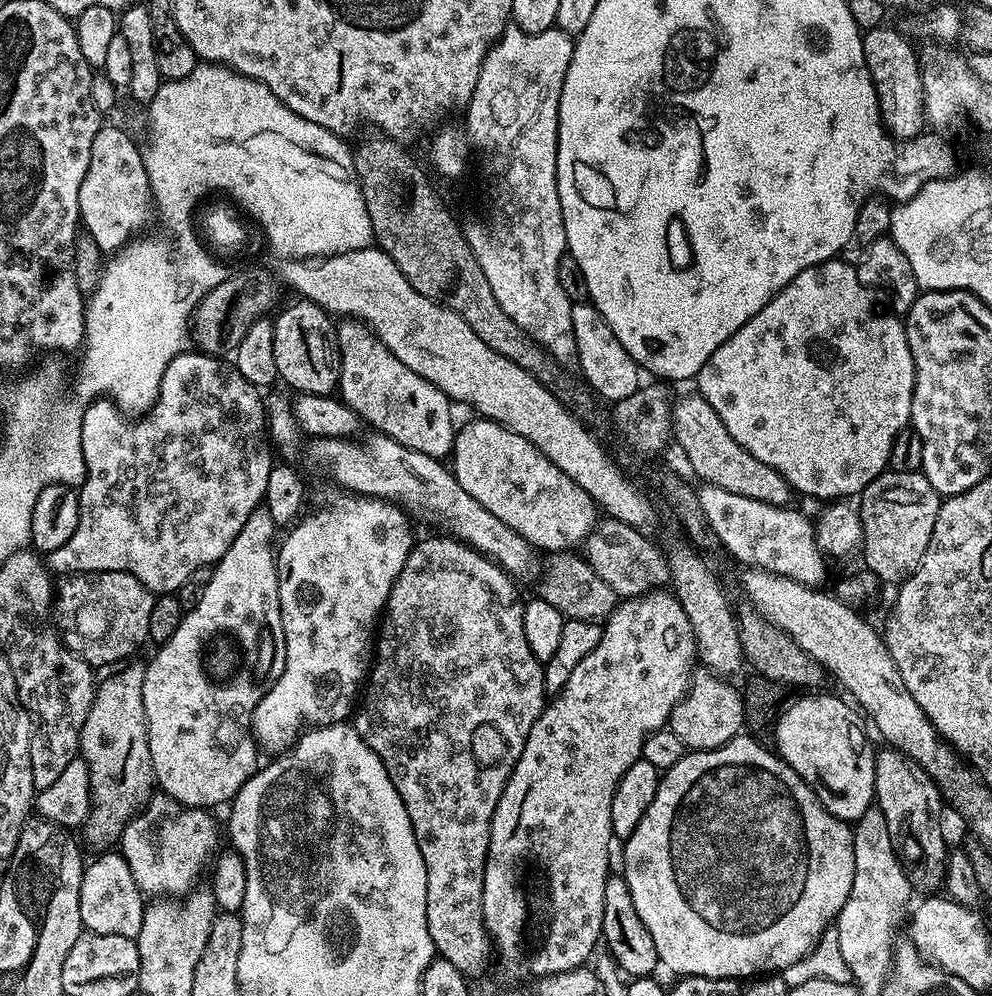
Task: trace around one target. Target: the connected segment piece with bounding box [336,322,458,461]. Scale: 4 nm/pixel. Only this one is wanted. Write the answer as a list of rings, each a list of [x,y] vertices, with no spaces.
[[[359,322],[341,323],[336,329],[336,337],[340,343],[339,399],[349,404],[365,425],[373,424],[377,433],[396,440],[410,450],[418,450],[418,454],[426,454],[430,458],[443,461],[451,453],[458,431],[457,425],[452,425],[453,405],[448,395],[435,388],[426,378],[414,374],[414,370],[402,366],[402,362],[398,362],[394,354],[390,354],[388,347],[373,335],[367,325]]]

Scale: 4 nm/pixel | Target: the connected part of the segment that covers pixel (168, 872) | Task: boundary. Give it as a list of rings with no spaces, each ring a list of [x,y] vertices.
[[[163,794],[153,795],[132,816],[118,837],[118,851],[130,866],[141,892],[173,892],[183,897],[197,887],[196,879],[203,872],[205,875],[221,847],[222,828],[212,816],[215,815],[211,811],[191,808]]]

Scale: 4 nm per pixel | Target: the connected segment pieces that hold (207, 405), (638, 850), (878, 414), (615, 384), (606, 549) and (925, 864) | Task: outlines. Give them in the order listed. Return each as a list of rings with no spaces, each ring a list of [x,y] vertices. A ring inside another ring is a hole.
[[[185,350],[179,352],[166,366],[166,374],[162,374],[160,389],[156,401],[147,412],[129,418],[112,398],[96,398],[87,405],[88,408],[80,416],[80,445],[84,459],[84,483],[79,485],[80,513],[78,526],[74,526],[74,534],[70,534],[70,542],[66,546],[58,546],[58,550],[47,553],[46,563],[53,573],[75,574],[77,572],[129,572],[138,578],[154,594],[171,592],[176,594],[180,587],[191,578],[198,567],[215,565],[216,561],[230,550],[230,542],[238,538],[238,530],[246,526],[246,518],[254,514],[256,508],[261,507],[266,494],[266,482],[270,479],[270,470],[274,463],[272,452],[268,449],[266,431],[266,404],[261,393],[242,378],[235,363],[224,358],[205,356],[199,350]]]
[[[747,734],[735,736],[721,748],[711,748],[705,752],[689,751],[673,768],[661,775],[658,794],[654,794],[654,802],[650,802],[650,810],[642,814],[642,822],[623,841],[624,869],[622,875],[630,890],[630,898],[634,898],[634,910],[638,910],[638,918],[642,918],[642,926],[654,938],[654,950],[658,950],[658,958],[663,967],[677,972],[677,977],[705,976],[715,980],[729,978],[760,978],[765,974],[780,974],[785,968],[794,966],[820,940],[827,929],[842,910],[850,888],[854,881],[854,842],[853,829],[845,821],[831,816],[820,804],[812,787],[781,760],[771,747],[762,745]]]
[[[833,258],[810,266],[799,272],[769,304],[762,306],[762,310],[758,310],[758,314],[750,318],[750,322],[743,324],[730,339],[722,342],[722,346],[718,346],[714,354],[710,354],[706,366],[702,366],[702,370],[694,378],[694,384],[700,387],[697,388],[699,395],[704,396],[706,402],[710,402],[710,406],[714,406],[714,414],[718,414],[726,430],[730,430],[730,438],[734,438],[738,446],[754,454],[758,462],[766,462],[766,466],[778,470],[778,474],[782,474],[788,485],[799,495],[801,492],[804,496],[817,496],[821,502],[836,502],[852,495],[855,497],[888,468],[894,438],[898,438],[901,430],[909,427],[916,377],[914,358],[906,342],[901,317],[886,310],[883,303],[876,304],[875,299],[877,300],[877,297],[872,289],[867,288],[858,278],[855,267],[843,258]]]
[[[591,302],[573,303],[572,317],[574,318],[574,342],[576,343],[575,363],[580,363],[578,367],[579,375],[585,384],[596,393],[601,401],[615,402],[622,398],[630,398],[630,394],[637,392],[642,387],[642,369],[637,364],[636,359],[626,350],[626,346],[622,346],[622,342],[618,342],[618,338],[614,334],[614,330],[610,330],[610,326],[602,318],[602,314],[596,309]]]
[[[604,518],[593,528],[586,541],[586,559],[589,566],[610,586],[610,590],[616,592],[617,597],[631,598],[634,596],[647,596],[657,590],[663,589],[670,580],[670,560],[667,555],[660,553],[660,548],[652,540],[647,540],[645,533],[624,522],[618,522],[611,518]]]
[[[891,746],[881,749],[876,752],[875,807],[885,815],[897,858],[904,866],[912,864],[907,874],[913,889],[917,893],[924,892],[920,894],[935,893],[944,883],[944,869],[949,854],[949,849],[944,848],[944,828],[940,825],[941,785],[905,752],[899,752]]]

